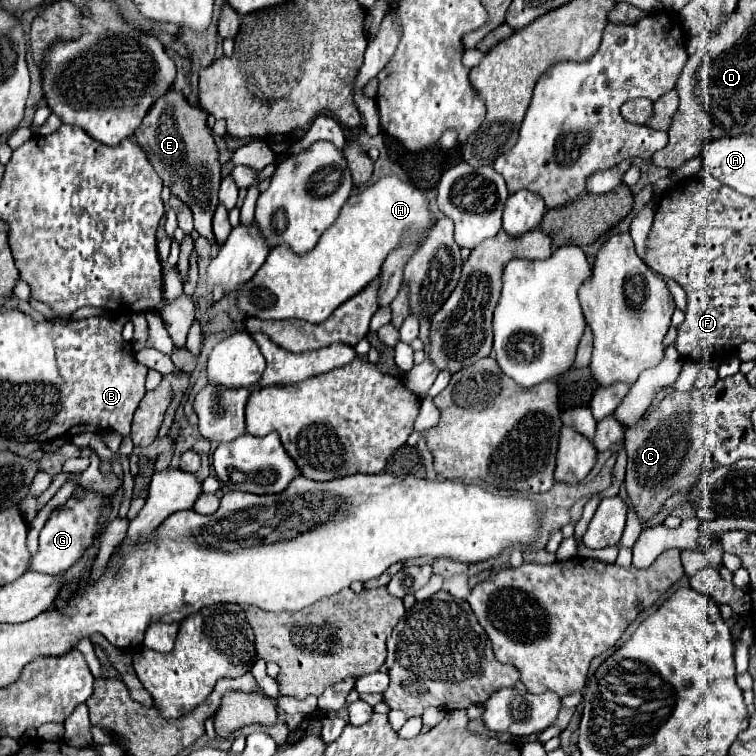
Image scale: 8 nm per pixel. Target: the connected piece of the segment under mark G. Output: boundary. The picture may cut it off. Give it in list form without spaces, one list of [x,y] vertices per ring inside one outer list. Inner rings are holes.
[[[85,491],[85,497],[81,501],[71,497],[65,505],[55,509],[51,513],[51,517],[47,519],[45,527],[41,529],[39,551],[31,557],[27,569],[37,571],[37,573],[59,573],[63,569],[69,569],[75,561],[79,561],[83,557],[83,553],[87,551],[87,547],[93,545],[93,541],[99,533],[97,531],[97,517],[99,517],[101,501],[103,501],[101,495],[97,495],[93,491]]]

